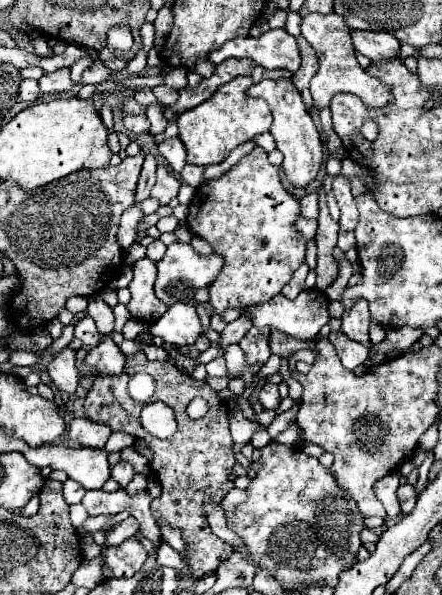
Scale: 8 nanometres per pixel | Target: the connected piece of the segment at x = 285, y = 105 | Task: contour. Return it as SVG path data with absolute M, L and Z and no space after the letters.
M266 79L266 81L252 85L248 89L248 95L268 101L272 115L274 115L270 133L276 137L276 149L282 151L282 155L284 155L282 169L286 173L286 179L294 187L306 187L316 177L316 173L320 169L322 143L320 143L320 135L314 127L314 121L306 109L306 103L302 101L300 91L294 87L294 83L290 79L276 79L276 81Z

